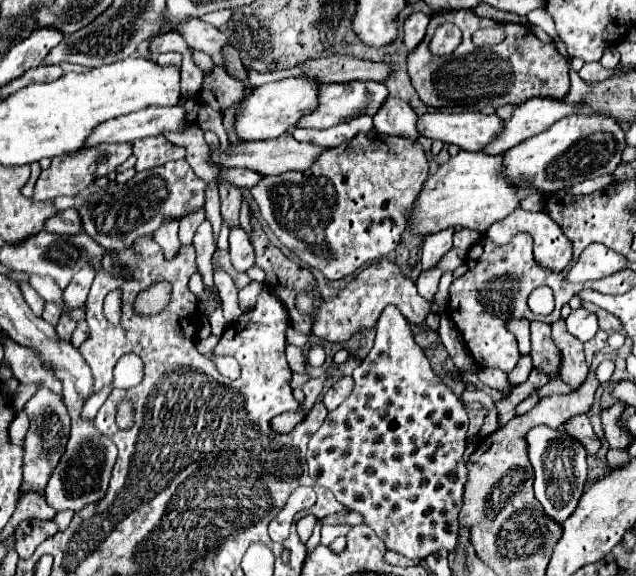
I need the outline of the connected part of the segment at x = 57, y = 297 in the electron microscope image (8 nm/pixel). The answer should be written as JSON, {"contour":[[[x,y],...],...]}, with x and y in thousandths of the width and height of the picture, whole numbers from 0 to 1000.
{"contour":[[[47,477],[46,493],[74,524],[94,528],[101,536],[99,503],[96,503],[80,481]]]}

